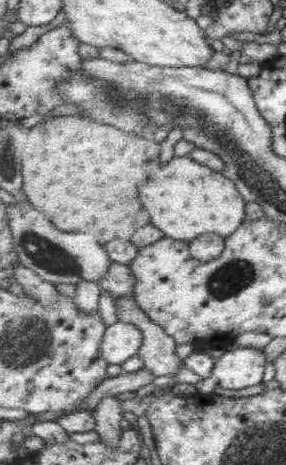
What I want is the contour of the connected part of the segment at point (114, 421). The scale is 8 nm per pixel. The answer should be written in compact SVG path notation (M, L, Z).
M117 395L106 397L96 409L97 418L96 432L100 434L101 441L108 443L111 448L118 448L122 443L124 429L121 427L123 416L123 404Z

